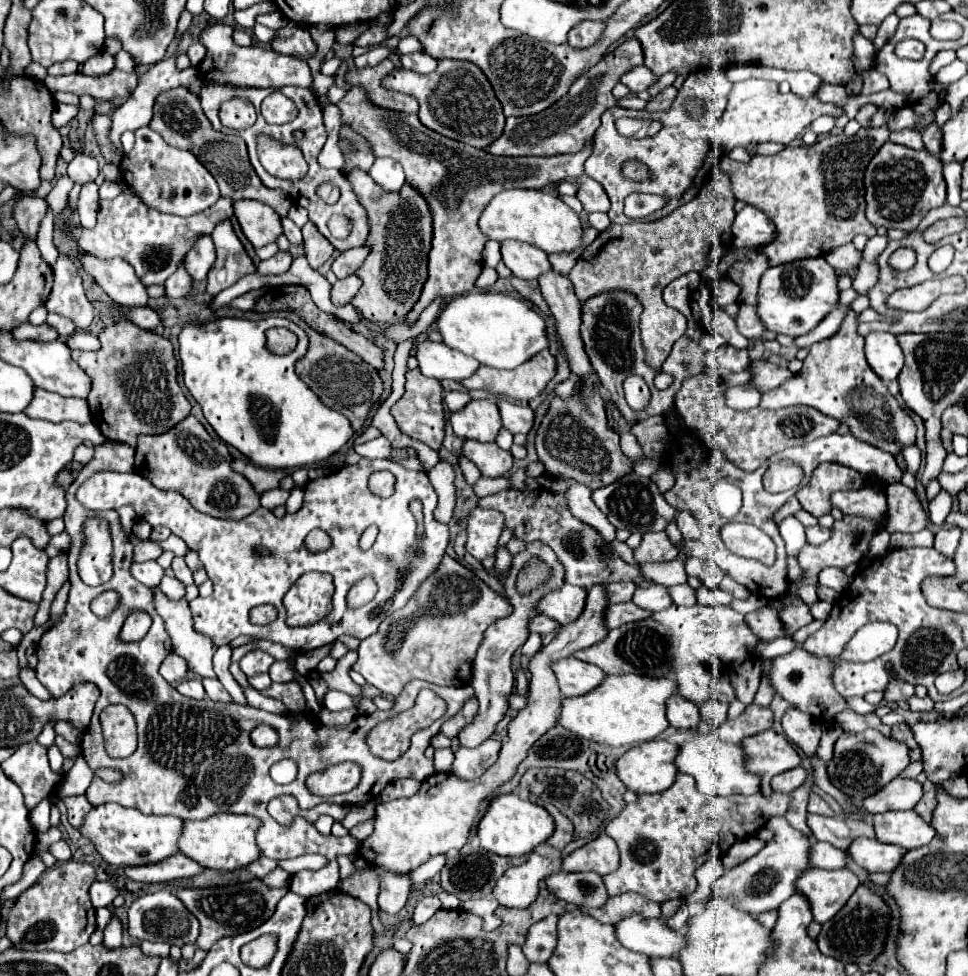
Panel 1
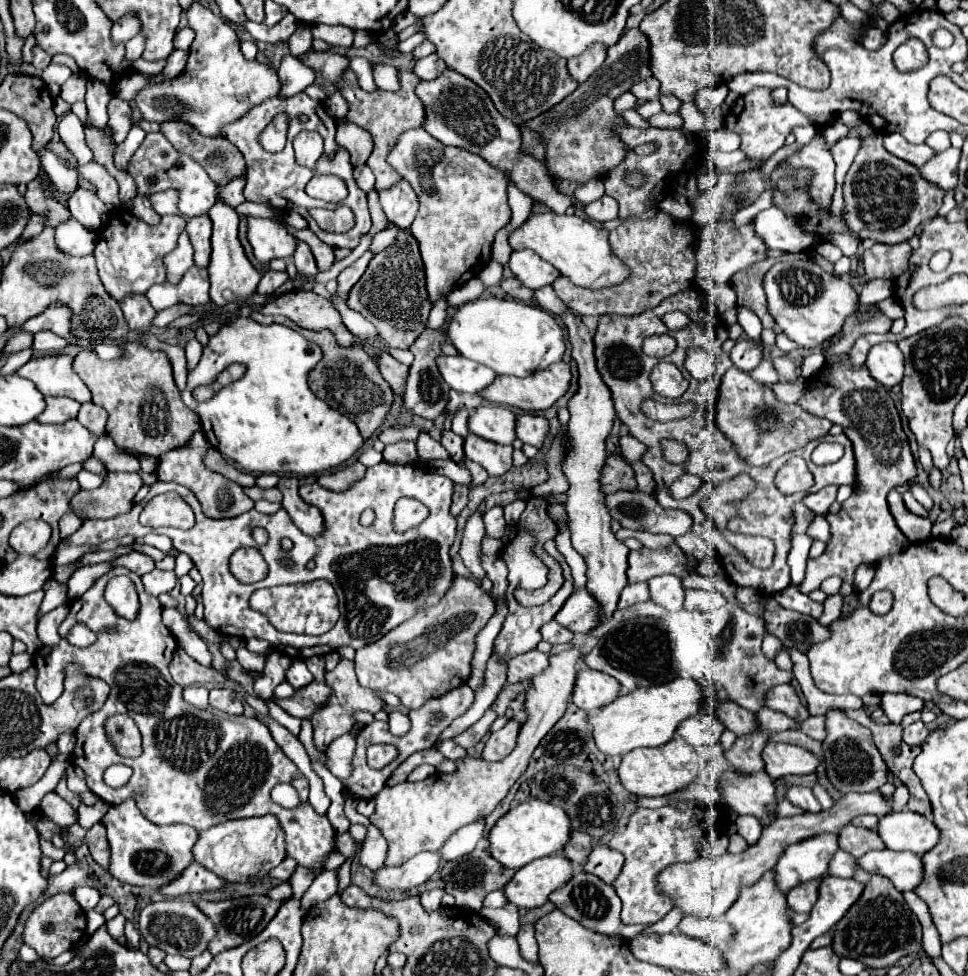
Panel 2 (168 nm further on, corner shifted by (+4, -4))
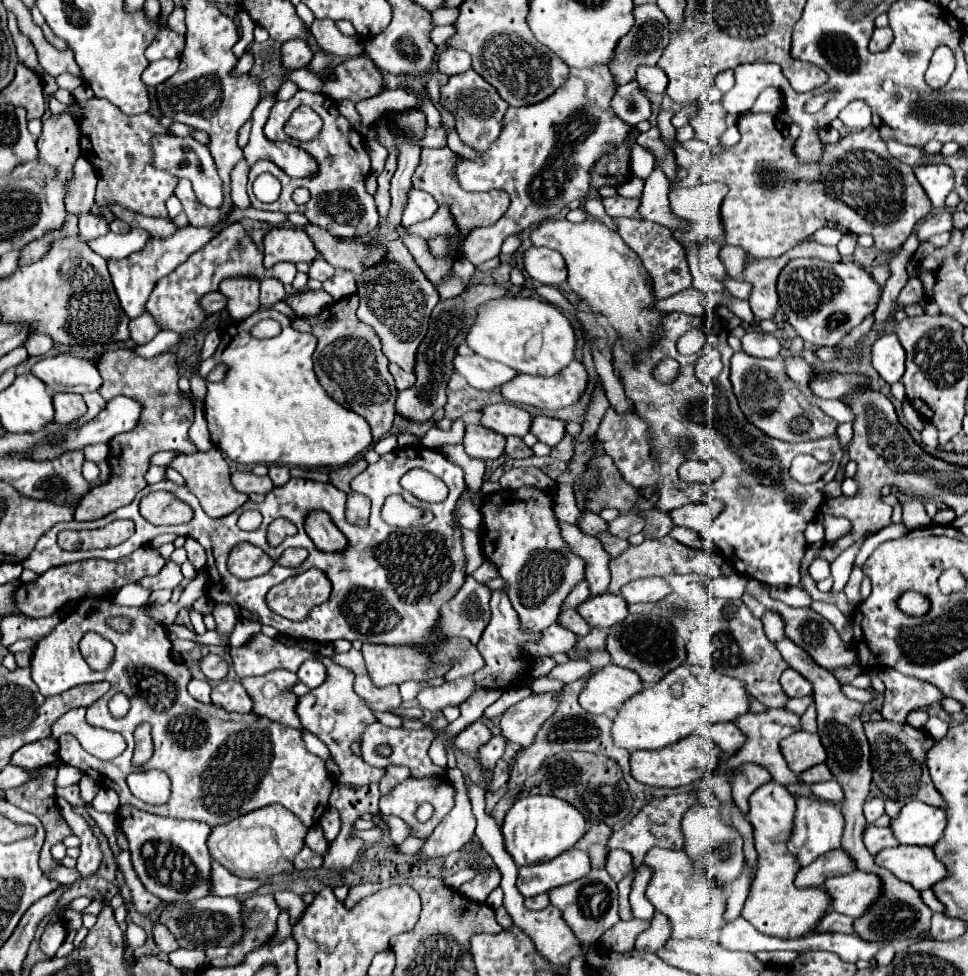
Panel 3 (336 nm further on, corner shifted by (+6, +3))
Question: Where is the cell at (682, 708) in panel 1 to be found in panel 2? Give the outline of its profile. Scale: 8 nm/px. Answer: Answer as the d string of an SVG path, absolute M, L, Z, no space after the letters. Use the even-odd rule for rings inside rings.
M694 715L686 721L682 721L678 735L692 747L704 747L704 745L718 745L720 735L726 727L720 723L716 715Z

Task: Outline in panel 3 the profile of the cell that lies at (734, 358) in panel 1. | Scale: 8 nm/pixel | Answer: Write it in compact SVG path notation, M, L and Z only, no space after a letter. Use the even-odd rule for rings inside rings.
M756 330L756 332L744 334L742 350L754 358L776 358L780 354L782 346L780 346L780 340L776 336Z

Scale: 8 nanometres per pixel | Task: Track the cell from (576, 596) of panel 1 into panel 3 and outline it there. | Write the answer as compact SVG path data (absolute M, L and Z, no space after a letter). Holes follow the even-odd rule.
M610 592L590 596L582 604L578 604L576 610L588 624L604 626L604 628L610 628L612 624L624 620L628 614L626 600L622 596L610 594Z

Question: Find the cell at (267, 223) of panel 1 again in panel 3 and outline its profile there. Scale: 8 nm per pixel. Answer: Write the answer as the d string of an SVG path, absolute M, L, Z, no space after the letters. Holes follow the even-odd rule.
M274 226L264 234L262 244L266 268L276 262L310 262L318 254L302 228Z

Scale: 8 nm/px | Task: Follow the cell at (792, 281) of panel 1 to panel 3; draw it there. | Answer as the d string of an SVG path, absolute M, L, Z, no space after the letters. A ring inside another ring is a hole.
M794 258L790 260L780 276L778 276L778 300L780 308L786 314L786 320L792 324L796 334L814 346L836 346L854 326L858 326L866 314L876 310L878 298L880 298L880 286L872 280L870 272L854 262L822 262L822 260L808 260L808 258Z

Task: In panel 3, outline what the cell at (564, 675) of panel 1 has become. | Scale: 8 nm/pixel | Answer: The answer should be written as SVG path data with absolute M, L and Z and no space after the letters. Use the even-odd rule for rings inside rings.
M608 664L590 674L580 692L580 706L592 714L604 714L618 708L632 694L642 690L642 682L630 670Z

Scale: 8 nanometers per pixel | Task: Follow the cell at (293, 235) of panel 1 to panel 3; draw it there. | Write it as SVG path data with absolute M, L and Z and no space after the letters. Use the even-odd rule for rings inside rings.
M316 256L312 262L310 262L310 270L308 270L308 278L314 278L314 280L328 280L336 270L322 258L322 256Z

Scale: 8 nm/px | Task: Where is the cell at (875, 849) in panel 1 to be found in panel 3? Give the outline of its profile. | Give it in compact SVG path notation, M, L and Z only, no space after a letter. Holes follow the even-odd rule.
M894 846L884 848L874 856L876 864L890 870L898 880L908 882L916 890L930 888L936 880L946 876L944 864L940 864L928 846Z

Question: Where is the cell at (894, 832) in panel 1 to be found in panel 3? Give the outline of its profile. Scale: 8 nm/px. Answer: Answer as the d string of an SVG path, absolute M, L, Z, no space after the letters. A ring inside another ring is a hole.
M908 802L900 808L898 816L890 820L890 828L900 844L934 846L944 832L944 810L924 802Z

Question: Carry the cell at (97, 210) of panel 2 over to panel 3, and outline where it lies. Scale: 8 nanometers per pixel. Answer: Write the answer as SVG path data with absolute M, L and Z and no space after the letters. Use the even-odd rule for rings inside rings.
M86 212L78 216L80 220L80 236L82 242L88 242L96 236L104 236L110 232L110 222L102 216L102 214L94 214L94 212Z

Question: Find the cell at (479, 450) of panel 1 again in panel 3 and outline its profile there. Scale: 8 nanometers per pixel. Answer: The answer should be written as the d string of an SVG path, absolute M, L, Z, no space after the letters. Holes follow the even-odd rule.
M476 424L476 426L466 426L464 434L464 448L466 454L472 458L480 460L496 460L504 454L504 444L506 438Z

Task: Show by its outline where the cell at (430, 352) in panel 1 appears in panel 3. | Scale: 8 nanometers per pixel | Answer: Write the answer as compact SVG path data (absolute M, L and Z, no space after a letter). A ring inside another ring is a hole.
M470 354L470 356L456 356L454 370L466 378L466 382L476 390L496 390L504 382L516 376L516 372L500 362Z

